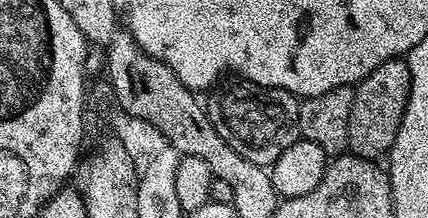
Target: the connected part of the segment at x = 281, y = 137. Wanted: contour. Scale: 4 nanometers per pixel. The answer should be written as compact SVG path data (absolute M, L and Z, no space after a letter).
M232 78L229 84L220 82L207 93L206 107L208 117L214 126L214 130L222 137L231 148L242 158L261 166L271 166L276 159L294 141L301 139L300 127L298 127L298 114L300 113L300 100L292 93L281 88L264 88L243 78Z

